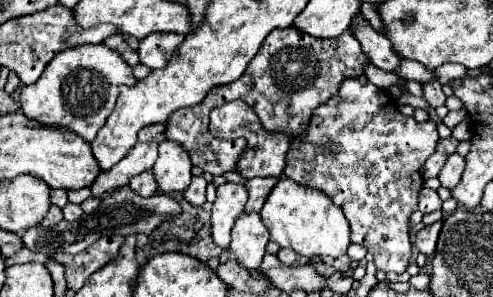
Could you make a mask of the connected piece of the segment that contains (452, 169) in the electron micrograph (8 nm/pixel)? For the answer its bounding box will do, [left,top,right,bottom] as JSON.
[438,153,464,189]

